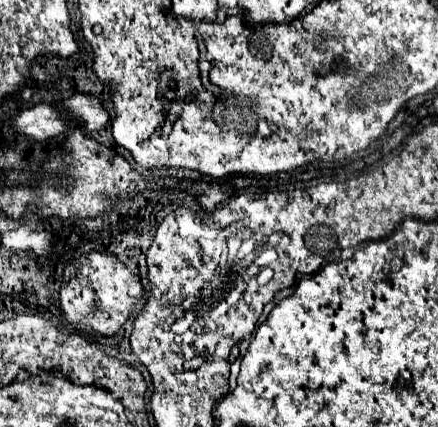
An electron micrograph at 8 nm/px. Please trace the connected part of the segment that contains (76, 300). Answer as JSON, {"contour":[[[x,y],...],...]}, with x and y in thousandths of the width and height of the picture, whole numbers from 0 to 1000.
{"contour":[[[199,593],[167,611],[144,635],[144,663],[135,681],[139,733],[158,761],[194,761],[226,785],[253,789],[299,738],[313,696],[326,691],[326,667],[263,597],[249,593]]]}

